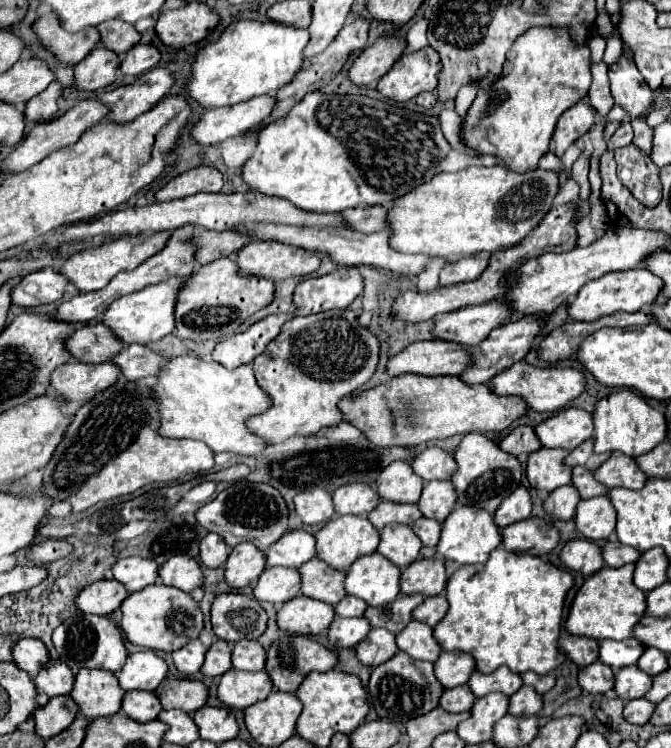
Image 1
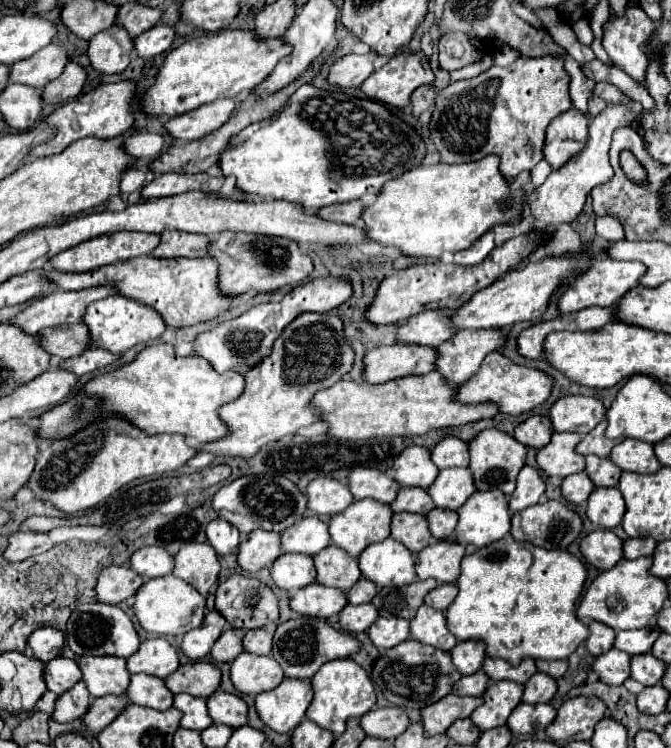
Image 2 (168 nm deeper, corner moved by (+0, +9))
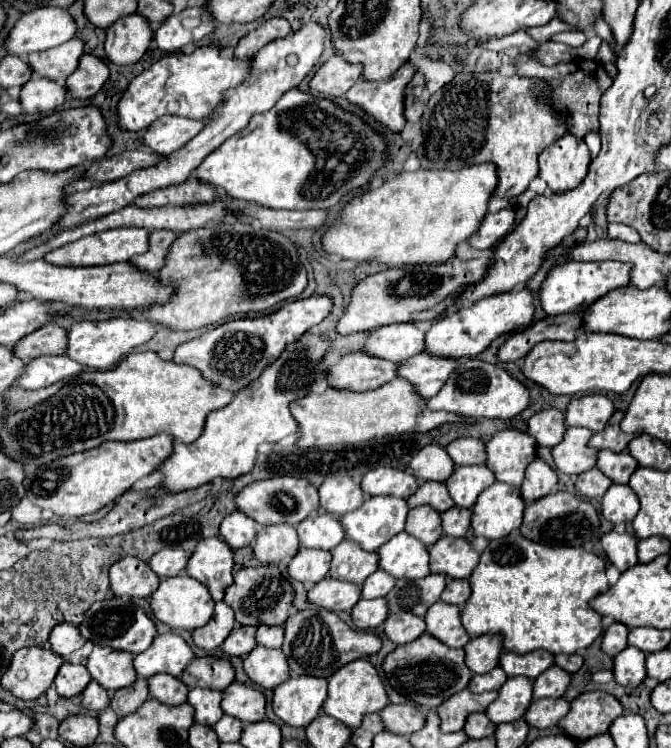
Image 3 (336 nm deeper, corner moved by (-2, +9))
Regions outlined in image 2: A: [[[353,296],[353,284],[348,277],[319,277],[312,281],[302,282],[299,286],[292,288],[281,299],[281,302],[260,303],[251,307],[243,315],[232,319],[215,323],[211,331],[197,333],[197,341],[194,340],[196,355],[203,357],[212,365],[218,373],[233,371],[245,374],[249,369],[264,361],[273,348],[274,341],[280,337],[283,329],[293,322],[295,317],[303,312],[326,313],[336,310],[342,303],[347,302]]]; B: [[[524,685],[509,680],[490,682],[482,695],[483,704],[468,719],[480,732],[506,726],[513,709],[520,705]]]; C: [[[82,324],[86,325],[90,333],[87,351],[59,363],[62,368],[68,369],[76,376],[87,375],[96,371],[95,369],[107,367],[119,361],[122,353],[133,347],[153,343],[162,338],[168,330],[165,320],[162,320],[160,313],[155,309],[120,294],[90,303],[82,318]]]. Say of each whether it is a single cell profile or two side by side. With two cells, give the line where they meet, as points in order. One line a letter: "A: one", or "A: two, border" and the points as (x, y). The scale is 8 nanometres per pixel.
A: one
B: one
C: two, border (88, 346), (91, 348), (104, 347), (108, 351), (120, 354)

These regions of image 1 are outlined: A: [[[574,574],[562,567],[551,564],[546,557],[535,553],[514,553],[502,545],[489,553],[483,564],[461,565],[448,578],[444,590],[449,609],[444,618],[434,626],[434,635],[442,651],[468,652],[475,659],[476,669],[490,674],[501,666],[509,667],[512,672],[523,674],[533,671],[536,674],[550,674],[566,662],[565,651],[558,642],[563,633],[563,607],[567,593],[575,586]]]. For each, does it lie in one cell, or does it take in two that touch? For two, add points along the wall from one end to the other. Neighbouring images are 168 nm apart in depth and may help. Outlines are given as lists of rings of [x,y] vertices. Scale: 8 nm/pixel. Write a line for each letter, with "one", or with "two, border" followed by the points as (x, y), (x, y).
A: one

